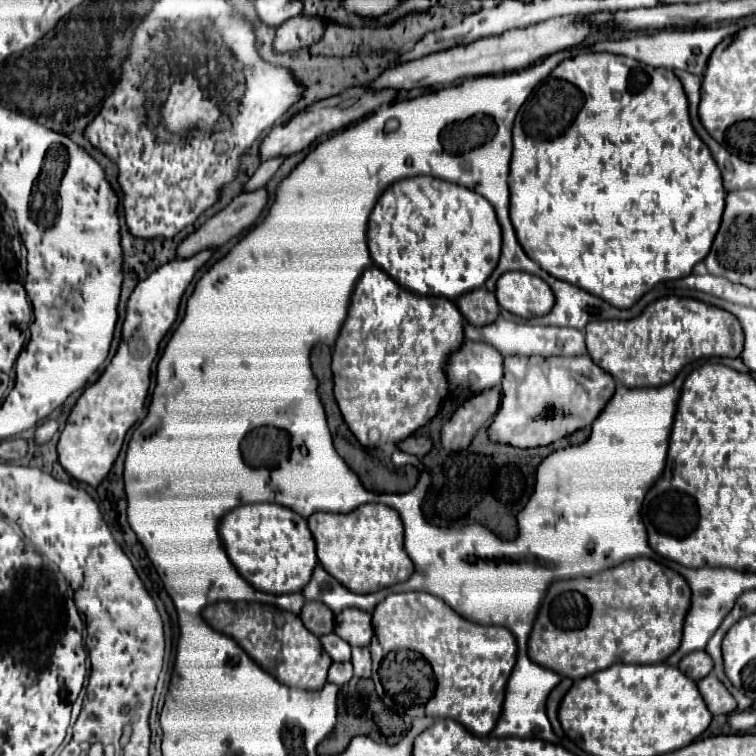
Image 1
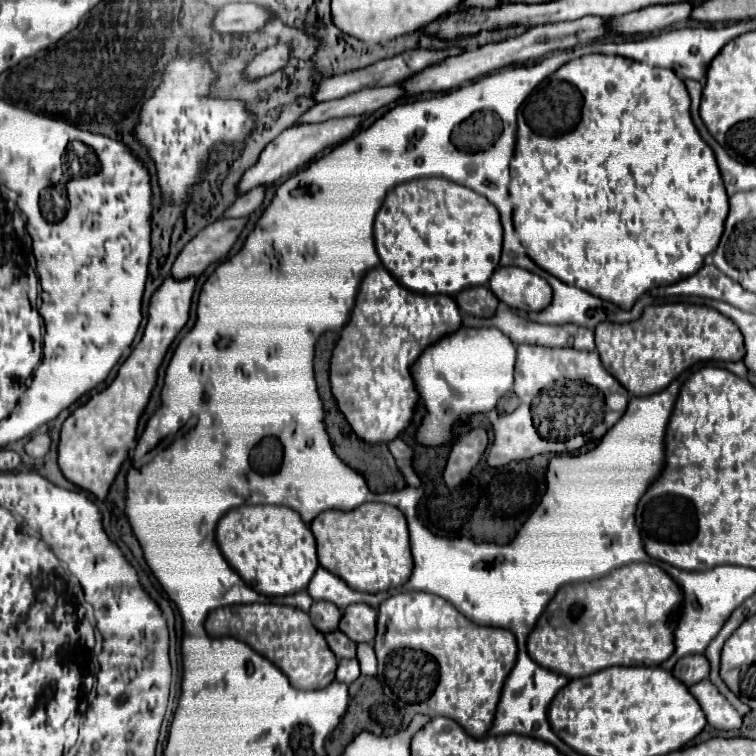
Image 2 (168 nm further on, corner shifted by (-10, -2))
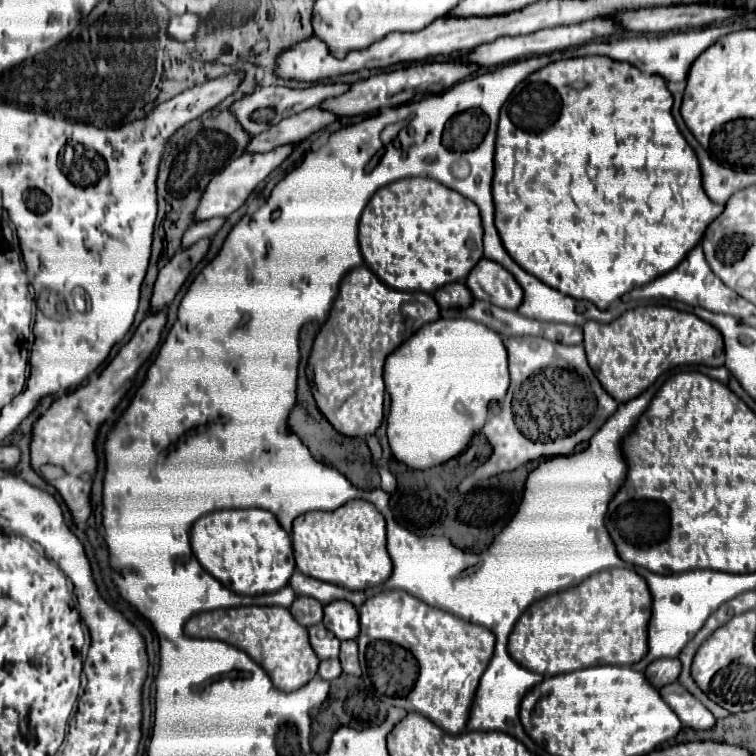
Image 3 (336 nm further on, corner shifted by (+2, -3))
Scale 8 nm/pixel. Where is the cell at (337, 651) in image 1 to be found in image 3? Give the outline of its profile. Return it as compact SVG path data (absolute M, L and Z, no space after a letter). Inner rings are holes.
M322 623L320 625L312 625L308 629L308 633L310 633L312 649L316 651L316 655L320 659L336 659L340 655L340 641Z

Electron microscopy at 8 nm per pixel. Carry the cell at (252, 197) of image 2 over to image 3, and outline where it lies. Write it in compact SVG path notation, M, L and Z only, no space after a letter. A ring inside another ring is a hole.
M214 217L214 219L206 219L206 221L196 221L194 225L188 227L188 231L184 233L182 237L182 247L190 247L192 243L196 243L198 239L202 237L212 237L222 225L224 225L226 219L222 217Z

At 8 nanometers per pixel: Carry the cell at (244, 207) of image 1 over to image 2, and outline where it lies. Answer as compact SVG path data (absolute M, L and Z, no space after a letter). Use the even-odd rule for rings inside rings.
M246 218L216 220L204 230L200 230L178 254L172 266L172 278L174 280L186 280L192 276L198 278L210 264L224 258L232 250L244 224Z

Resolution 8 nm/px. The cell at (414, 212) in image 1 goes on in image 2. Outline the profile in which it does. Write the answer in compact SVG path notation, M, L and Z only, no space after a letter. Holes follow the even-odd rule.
M418 178L398 184L388 192L376 214L374 242L384 268L400 284L414 292L452 296L466 286L486 284L490 280L502 252L502 224L496 206L474 190L446 178Z

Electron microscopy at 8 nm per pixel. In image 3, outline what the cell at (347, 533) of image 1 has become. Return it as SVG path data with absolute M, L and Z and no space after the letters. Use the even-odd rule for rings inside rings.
M362 499L348 501L334 511L310 511L296 517L292 543L296 565L304 575L350 591L382 585L392 575L392 561L386 549L386 519L372 503Z

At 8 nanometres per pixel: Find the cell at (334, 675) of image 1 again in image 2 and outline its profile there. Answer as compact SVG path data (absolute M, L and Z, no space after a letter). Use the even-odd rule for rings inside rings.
M340 660L336 670L336 680L344 684L352 684L360 676L360 668L356 660Z

